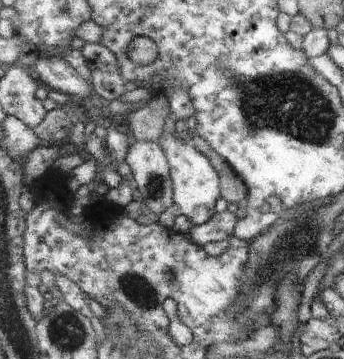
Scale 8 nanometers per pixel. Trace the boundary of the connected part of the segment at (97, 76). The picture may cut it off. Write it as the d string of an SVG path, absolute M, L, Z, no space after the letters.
M86 43L81 49L91 70L97 93L104 102L122 99L126 91L126 79L118 55L102 43Z

